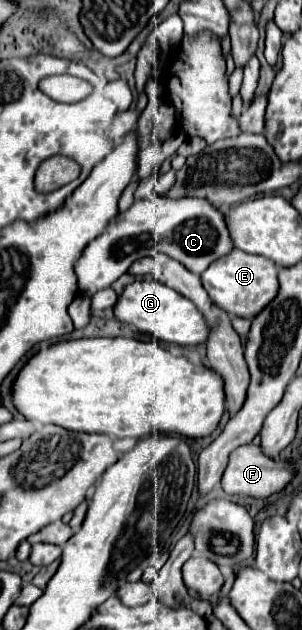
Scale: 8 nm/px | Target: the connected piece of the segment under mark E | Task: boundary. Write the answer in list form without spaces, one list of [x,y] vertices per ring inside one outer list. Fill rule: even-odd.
[[[231,251],[227,257],[217,259],[203,275],[201,275],[203,287],[207,289],[209,297],[225,309],[231,317],[245,317],[253,319],[275,299],[279,291],[279,267],[271,263],[271,259],[263,259],[261,255],[247,255],[245,251]]]

